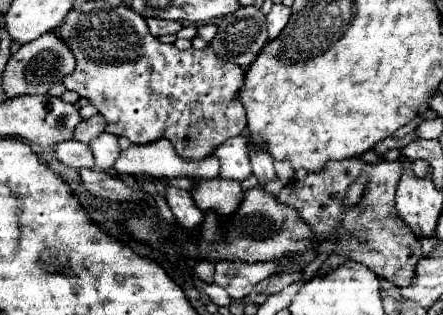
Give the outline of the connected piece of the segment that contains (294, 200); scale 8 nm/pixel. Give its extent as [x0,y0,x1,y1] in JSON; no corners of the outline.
[277,158,423,286]

